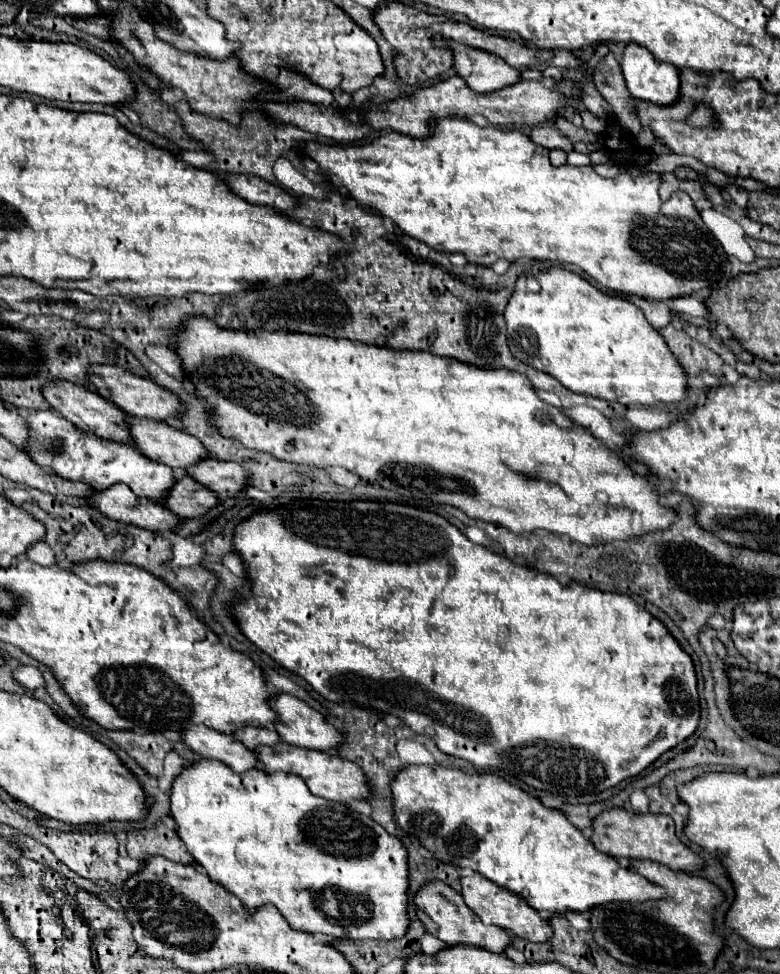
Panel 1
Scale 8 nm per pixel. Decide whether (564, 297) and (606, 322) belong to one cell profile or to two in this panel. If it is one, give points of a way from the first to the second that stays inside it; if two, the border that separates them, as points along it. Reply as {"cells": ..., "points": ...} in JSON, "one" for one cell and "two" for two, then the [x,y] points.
{"cells":"one","points":[[585,305],[603,324]]}

